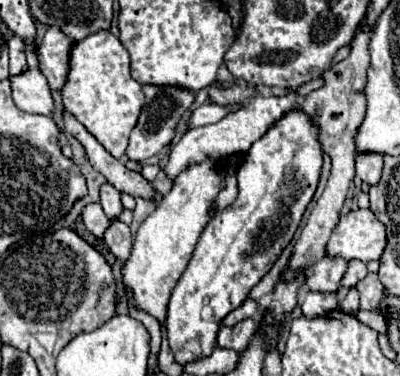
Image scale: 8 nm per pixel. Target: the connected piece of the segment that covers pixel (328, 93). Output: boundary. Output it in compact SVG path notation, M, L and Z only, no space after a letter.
M358 28L356 34L354 34L354 40L350 42L350 46L352 46L350 56L344 58L340 64L332 66L328 72L324 72L324 86L322 86L320 90L310 92L310 94L304 98L304 104L300 104L310 116L316 114L316 122L318 122L318 126L320 126L320 142L322 142L322 148L324 148L324 152L328 152L330 158L332 158L332 172L330 172L330 178L328 178L328 184L326 184L326 190L324 190L322 198L318 200L316 208L312 210L312 214L310 214L310 218L308 218L308 224L304 226L304 230L302 230L302 234L300 234L296 246L294 246L294 252L292 252L292 258L290 258L290 260L292 260L292 268L288 268L288 272L284 272L284 280L292 280L292 276L296 276L296 272L300 270L300 264L308 264L308 268L304 268L304 270L310 270L310 268L316 264L316 260L324 258L324 254L326 254L326 242L328 242L328 238L330 238L332 228L336 226L336 222L338 222L338 218L340 218L340 208L342 208L342 204L344 204L344 200L346 200L348 186L350 186L350 182L352 182L352 178L354 178L354 158L356 158L356 144L354 144L354 140L356 140L356 128L360 128L360 124L364 122L364 112L366 112L364 84L366 84L366 70L368 70L368 66L370 66L370 54L368 54L370 36L372 36L372 32L362 32L362 28Z

